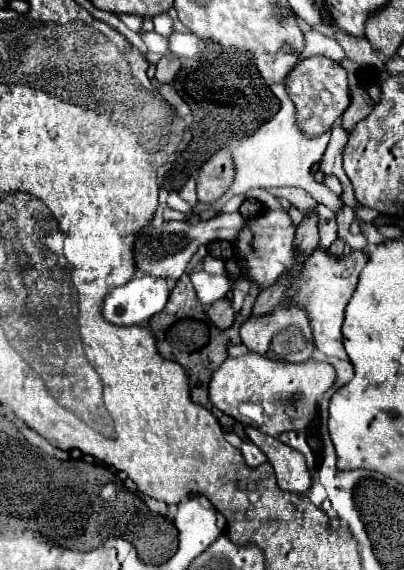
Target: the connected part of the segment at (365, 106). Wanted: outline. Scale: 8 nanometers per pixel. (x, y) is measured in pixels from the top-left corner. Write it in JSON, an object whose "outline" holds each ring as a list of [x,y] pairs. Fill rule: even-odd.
{"outline":[[[355,86],[353,92],[351,92],[351,104],[349,104],[349,108],[345,110],[345,114],[341,118],[341,126],[347,132],[351,132],[353,126],[357,122],[361,122],[365,116],[369,116],[371,110],[373,110],[373,100],[369,98],[367,90],[361,88],[361,86]]]}

